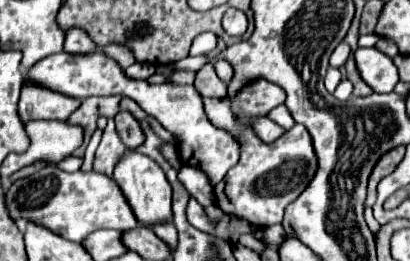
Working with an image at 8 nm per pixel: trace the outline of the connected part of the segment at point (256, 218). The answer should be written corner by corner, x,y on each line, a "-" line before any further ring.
228,97
204,99
204,111
216,127
230,131
236,137
236,141
242,141
240,161
228,171
224,179
226,203
218,203
218,205
224,209
224,213
244,217
258,227
282,223
286,205
292,203
304,191
304,187
308,187
312,175
316,175
316,153
312,149
312,137
308,129
304,129
304,125
294,125
278,141
268,145
260,141
256,133
232,113

